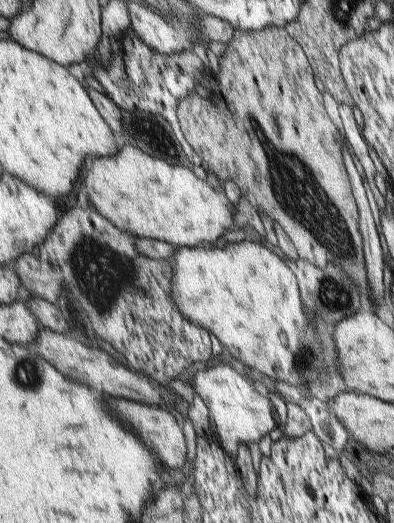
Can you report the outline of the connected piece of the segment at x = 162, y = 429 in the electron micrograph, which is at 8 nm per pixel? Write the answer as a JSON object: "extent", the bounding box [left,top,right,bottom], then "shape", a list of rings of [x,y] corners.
{"extent":[107,396,187,473],"shape":[[[107,396],[107,402],[109,402],[109,406],[113,406],[113,412],[121,420],[125,420],[139,434],[139,438],[143,438],[145,446],[149,446],[155,452],[157,462],[161,463],[166,473],[168,468],[181,468],[185,464],[185,460],[187,460],[185,436],[183,436],[183,430],[181,430],[179,422],[175,420],[175,416],[171,412],[167,412],[167,408],[161,410],[157,406],[147,406],[147,404],[141,404],[140,402],[123,400],[123,398],[111,398],[111,396]]]}

